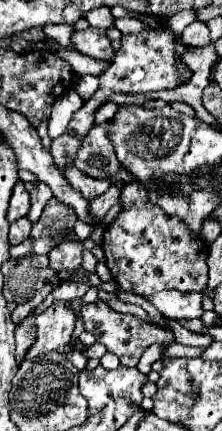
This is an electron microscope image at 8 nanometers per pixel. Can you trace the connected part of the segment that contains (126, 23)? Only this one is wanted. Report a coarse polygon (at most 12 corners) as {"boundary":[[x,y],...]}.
{"boundary":[[114,18],[120,32],[134,34],[150,28],[132,18]]}

